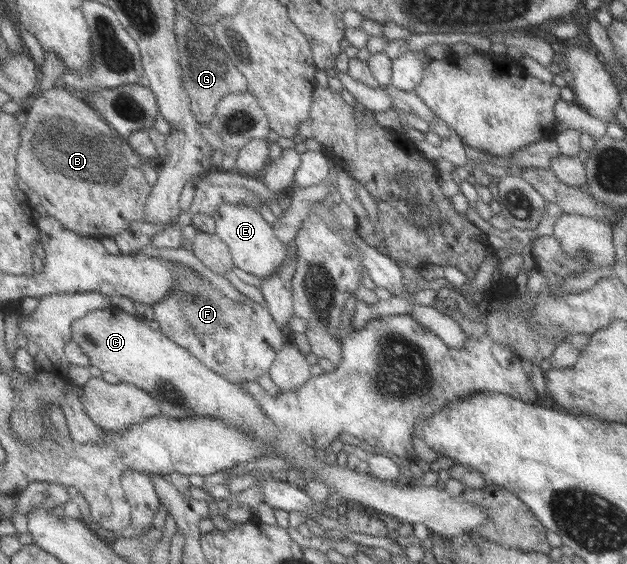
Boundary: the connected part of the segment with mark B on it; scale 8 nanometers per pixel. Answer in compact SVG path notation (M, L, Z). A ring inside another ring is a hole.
M59 85L31 99L26 114L27 119L22 129L22 146L17 156L17 174L39 196L50 217L57 218L70 231L98 240L115 238L124 230L128 230L133 222L145 221L148 217L146 201L150 197L153 184L142 170L144 160L87 99L72 96L63 85Z

